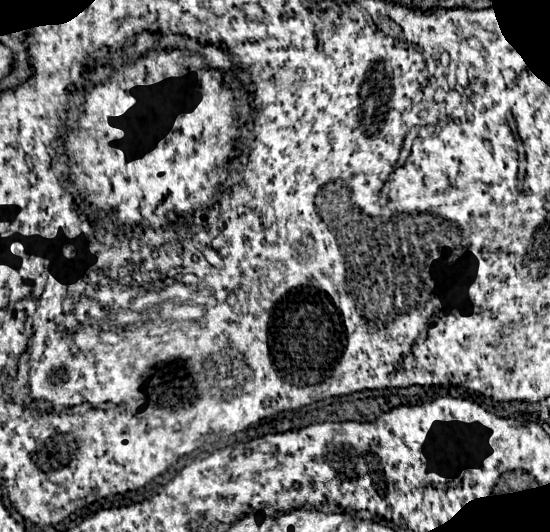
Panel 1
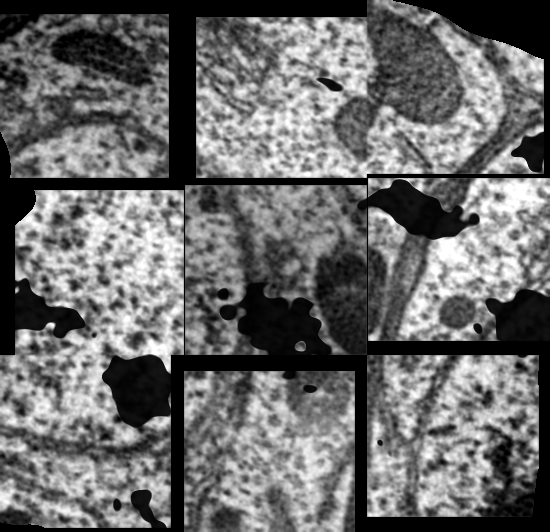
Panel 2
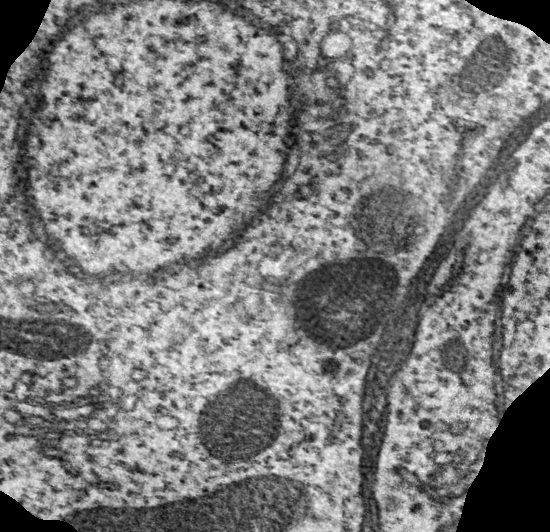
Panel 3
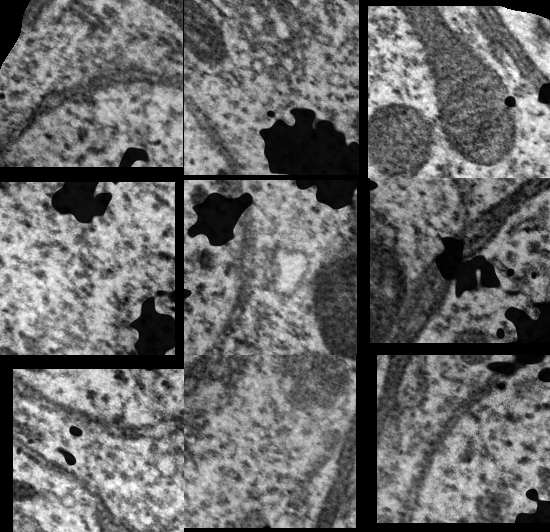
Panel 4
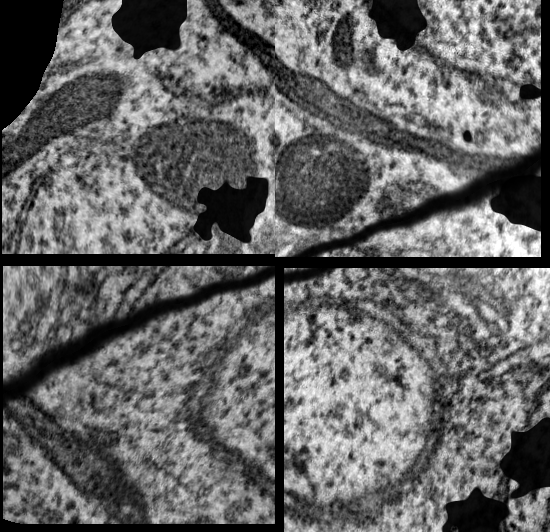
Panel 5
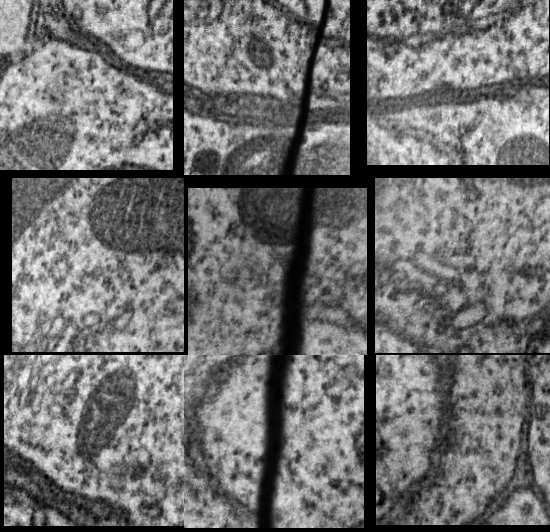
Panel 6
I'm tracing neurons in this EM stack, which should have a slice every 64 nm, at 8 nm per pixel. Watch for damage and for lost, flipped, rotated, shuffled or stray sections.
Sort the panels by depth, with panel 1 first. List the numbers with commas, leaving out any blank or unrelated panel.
1, 5, 6, 3, 4, 2

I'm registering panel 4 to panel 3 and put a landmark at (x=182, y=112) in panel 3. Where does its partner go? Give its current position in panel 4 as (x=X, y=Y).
(x=106, y=291)

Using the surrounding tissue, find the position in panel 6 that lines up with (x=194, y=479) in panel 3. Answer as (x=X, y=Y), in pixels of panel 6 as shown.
(x=56, y=224)

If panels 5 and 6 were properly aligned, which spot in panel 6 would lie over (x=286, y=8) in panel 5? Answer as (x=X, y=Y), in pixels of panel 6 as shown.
(x=192, y=31)

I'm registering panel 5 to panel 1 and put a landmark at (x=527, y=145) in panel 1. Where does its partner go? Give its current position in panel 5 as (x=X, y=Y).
(x=28, y=182)

